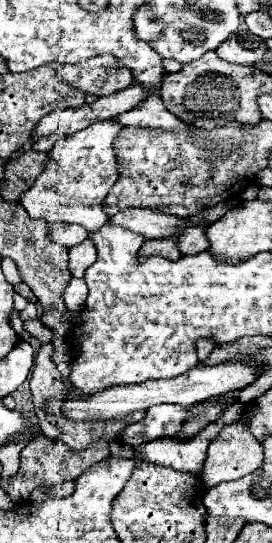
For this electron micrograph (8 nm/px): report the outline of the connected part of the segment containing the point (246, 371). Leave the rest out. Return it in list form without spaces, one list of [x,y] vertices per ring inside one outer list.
[[[236,362],[236,364],[218,364],[218,366],[196,366],[192,372],[186,372],[176,378],[168,380],[146,380],[140,384],[114,384],[104,388],[102,392],[86,394],[68,384],[66,398],[50,398],[44,404],[46,414],[64,414],[74,422],[98,422],[98,420],[114,420],[120,416],[128,416],[136,410],[148,410],[158,404],[180,404],[192,406],[196,402],[204,402],[212,396],[220,396],[230,390],[242,390],[256,380],[256,366],[254,362]]]

